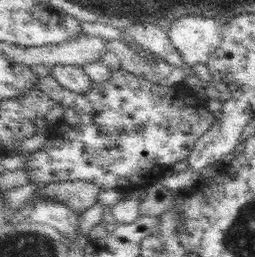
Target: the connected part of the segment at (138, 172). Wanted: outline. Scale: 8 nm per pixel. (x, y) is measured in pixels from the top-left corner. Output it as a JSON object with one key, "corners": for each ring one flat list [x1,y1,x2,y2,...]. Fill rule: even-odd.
{"corners":[[123,69,110,74,111,77,101,83,93,82,87,93,69,91,51,76,38,77,36,88,44,91,54,103,59,103,64,109,65,119,61,119,61,129,51,128,51,137,63,137,65,143,49,143,47,138,44,147,29,157,28,162,21,168,27,172,29,182,47,185,85,180,104,189,141,192,146,185,163,177,163,172,172,168,175,163,187,160,201,135,215,127,213,112,208,110,205,102,199,100,197,93,184,83,163,86,144,77,134,77],[183,121,191,125,189,133,179,129]]}

